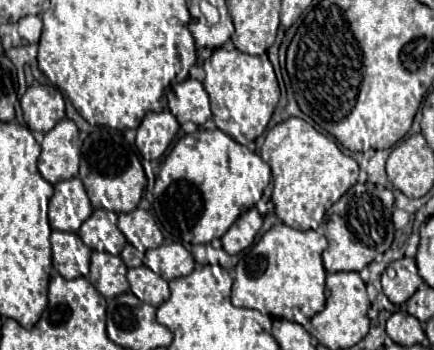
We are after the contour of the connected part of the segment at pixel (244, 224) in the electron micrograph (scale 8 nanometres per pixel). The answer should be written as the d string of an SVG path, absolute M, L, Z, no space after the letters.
M255 207L249 209L249 211L243 213L243 215L235 221L235 225L231 225L231 229L221 237L223 249L225 249L227 253L231 253L231 255L247 249L247 247L253 243L253 239L255 239L255 235L259 233L262 225L263 216L259 215L259 211L257 211Z

